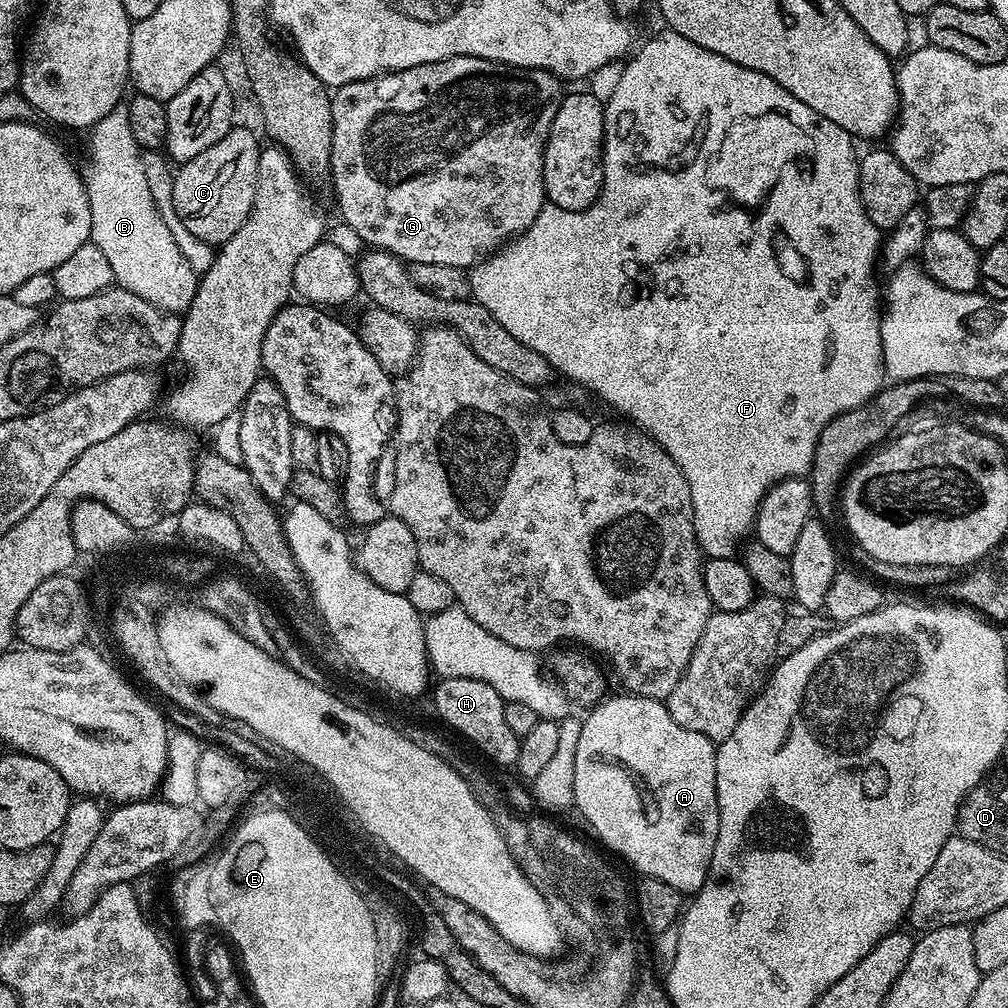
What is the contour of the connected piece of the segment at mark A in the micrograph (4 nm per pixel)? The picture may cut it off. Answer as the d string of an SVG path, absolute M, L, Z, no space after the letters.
M631 694L609 695L591 709L587 717L583 717L578 734L578 750L574 754L574 808L584 815L584 820L600 835L600 840L612 852L625 856L641 873L641 877L653 876L669 886L674 886L681 894L695 894L706 882L710 870L710 858L714 858L714 842L718 842L718 826L720 825L720 807L716 793L716 750L717 745L706 734L698 734L694 730L686 730L686 726L678 726L674 718L670 718L667 703L645 696Z

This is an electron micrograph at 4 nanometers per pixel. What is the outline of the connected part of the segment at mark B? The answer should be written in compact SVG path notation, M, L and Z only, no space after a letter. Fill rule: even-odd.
M120 103L88 132L88 160L84 165L87 196L91 206L89 241L109 259L113 281L146 299L160 311L187 311L199 277L180 252L160 216L148 189L142 151L130 129L129 110Z

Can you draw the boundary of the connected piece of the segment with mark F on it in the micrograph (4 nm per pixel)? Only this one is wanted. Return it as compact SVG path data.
M663 30L657 34L653 40L648 40L644 45L635 49L634 55L627 61L628 65L623 68L620 60L606 62L606 66L598 66L592 76L587 77L586 88L594 94L604 104L604 181L602 190L598 198L586 210L581 212L571 212L562 210L558 206L545 203L544 209L534 218L534 222L526 231L515 240L504 245L495 254L483 259L468 272L468 285L472 288L471 299L478 301L502 326L513 336L518 338L530 350L538 350L546 362L557 373L569 376L576 384L581 384L584 388L589 388L600 400L605 400L612 408L617 408L624 416L629 416L633 420L639 431L649 435L670 458L682 470L686 482L690 486L690 498L692 499L692 509L694 510L694 530L696 531L696 541L700 544L700 551L705 557L733 558L737 555L736 543L744 535L753 531L756 523L756 512L760 508L760 503L765 494L773 488L780 480L790 480L793 478L807 477L808 471L812 468L814 458L814 446L818 442L818 434L838 414L846 414L846 410L854 410L871 400L880 391L886 380L884 370L884 355L880 345L880 318L882 315L882 304L878 299L878 288L876 292L876 280L872 277L872 271L878 268L878 257L882 252L882 230L870 222L870 218L865 214L864 207L860 201L860 191L858 190L858 151L854 145L854 137L842 126L834 126L830 118L822 118L806 102L798 102L790 90L778 86L774 78L770 78L766 73L759 72L746 66L738 66L738 62L730 62L730 58L722 58L694 42L690 38L682 38L682 34L671 30Z

